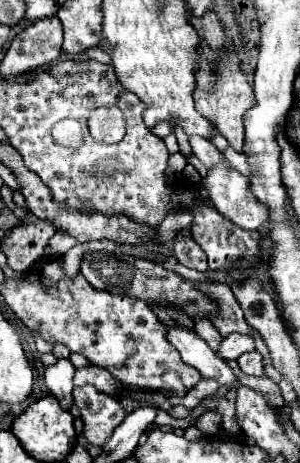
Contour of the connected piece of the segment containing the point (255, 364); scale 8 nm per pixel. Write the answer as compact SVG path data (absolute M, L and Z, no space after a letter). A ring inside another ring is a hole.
M249 351L249 353L241 355L241 357L237 359L237 363L239 363L239 369L241 369L243 373L247 373L247 375L257 375L257 377L263 375L261 355L255 353L255 351Z

